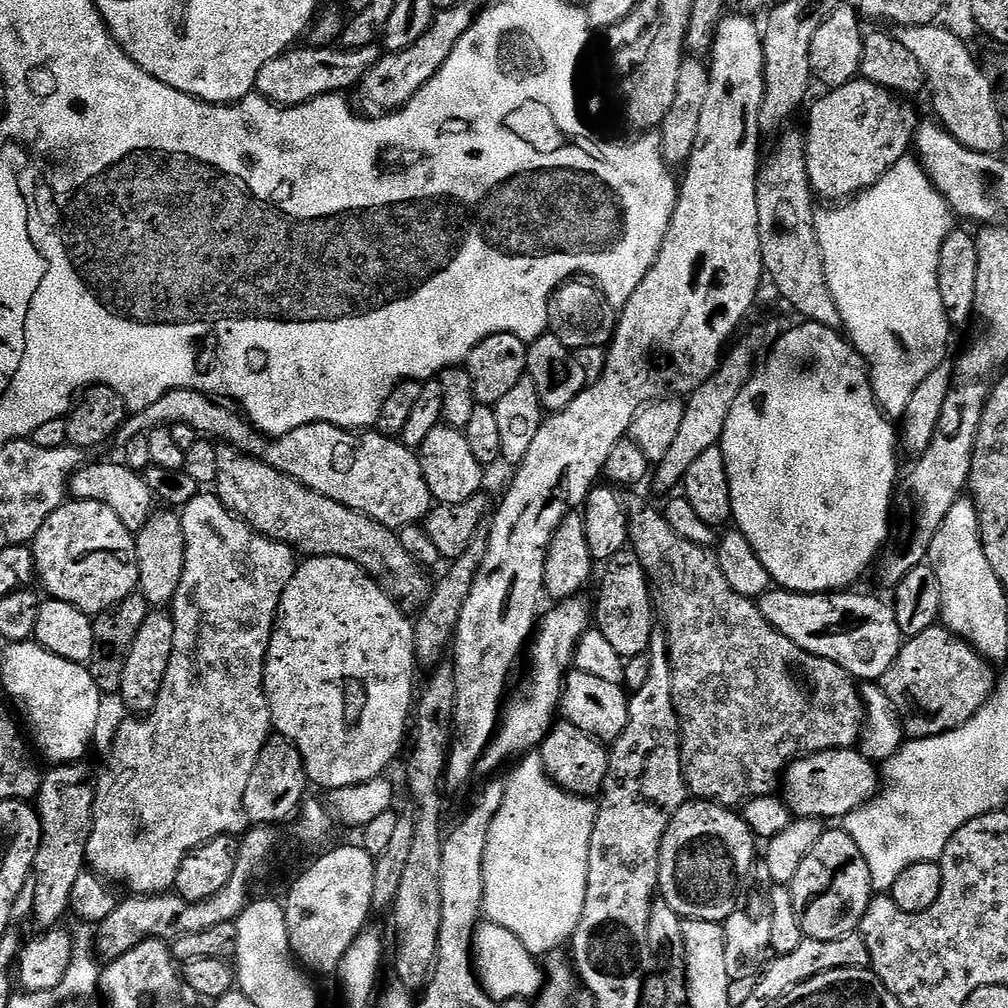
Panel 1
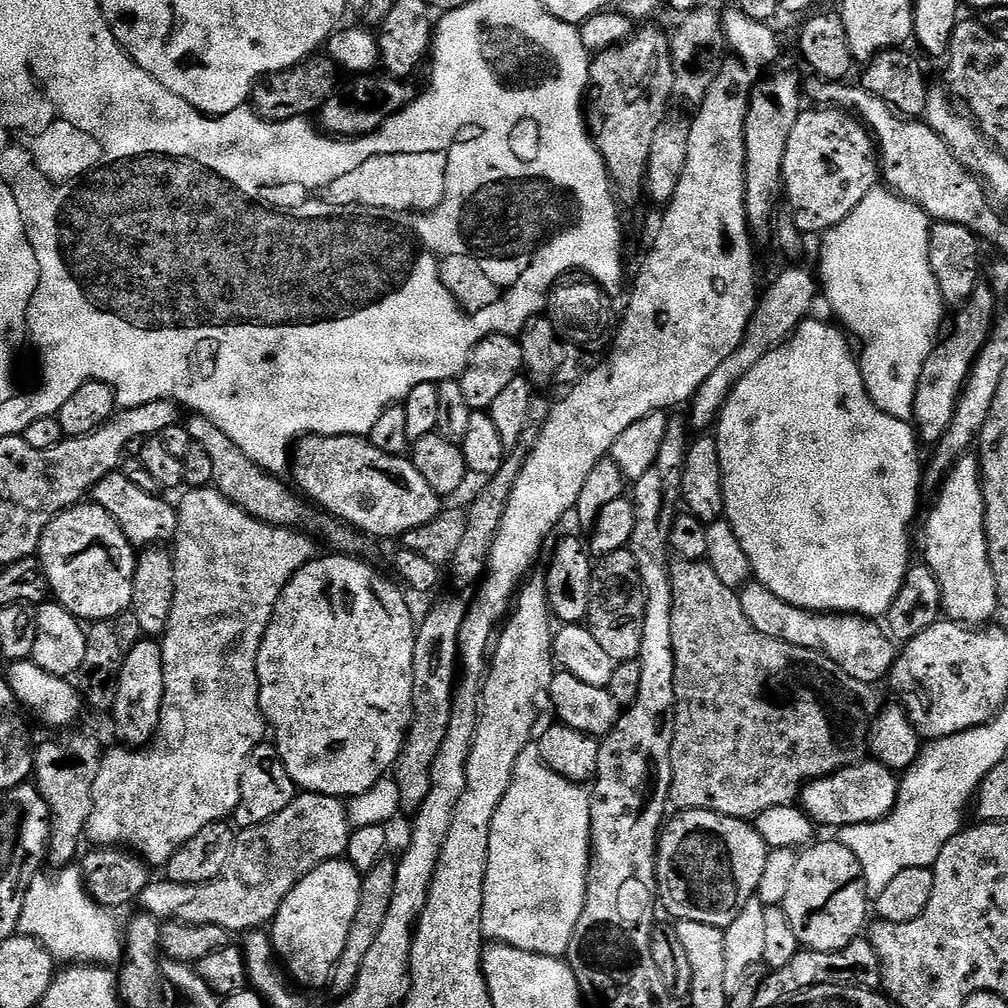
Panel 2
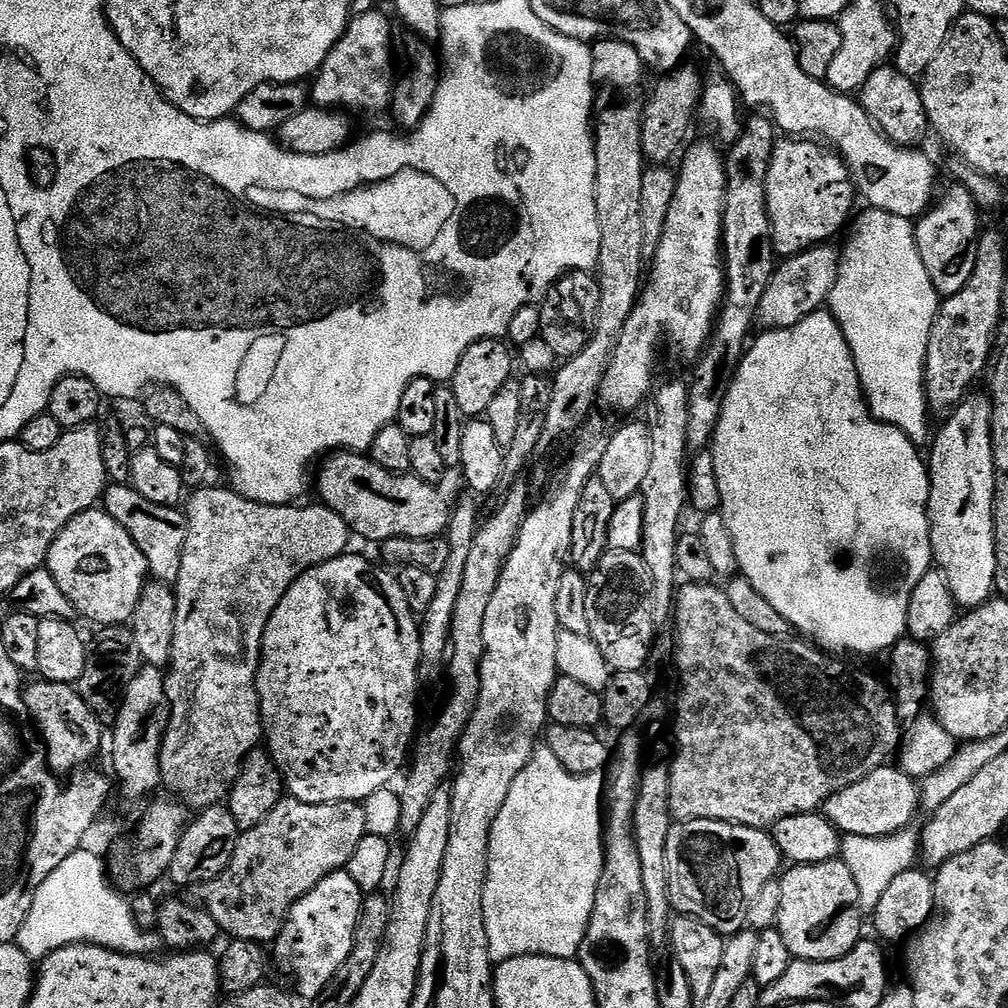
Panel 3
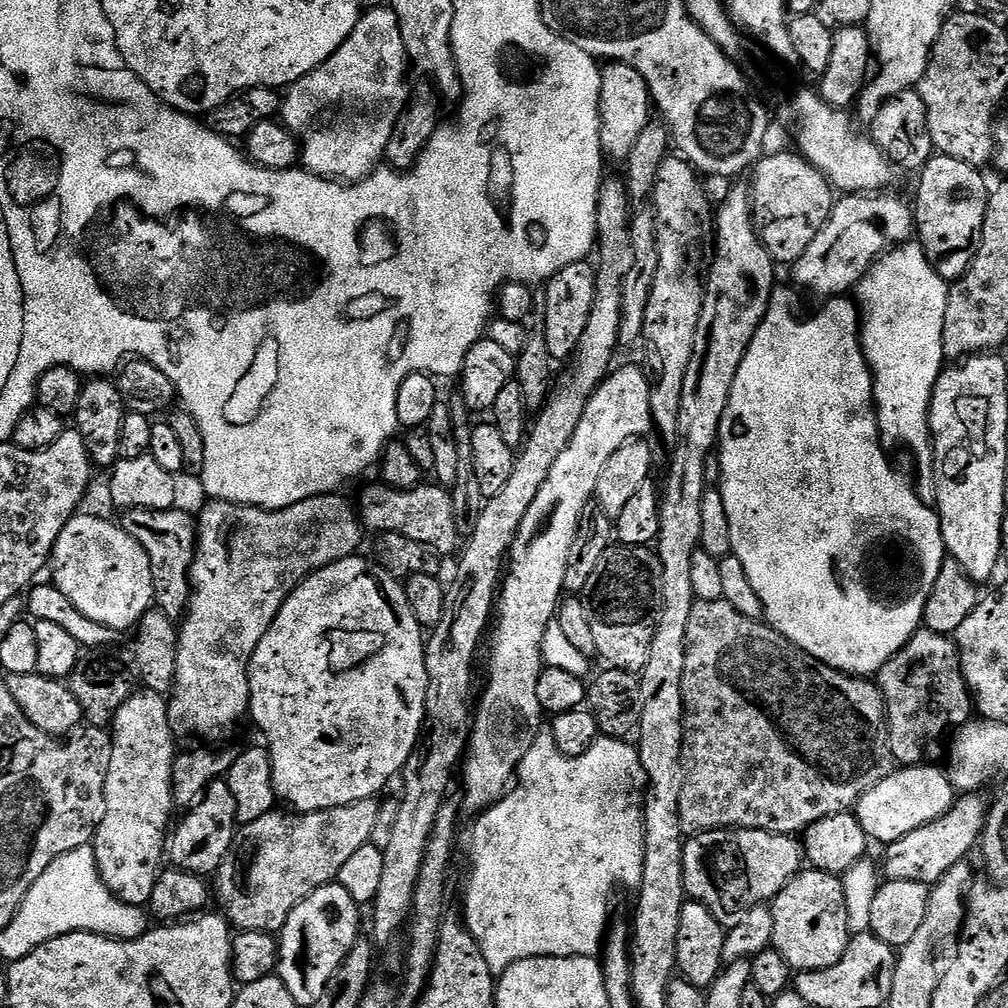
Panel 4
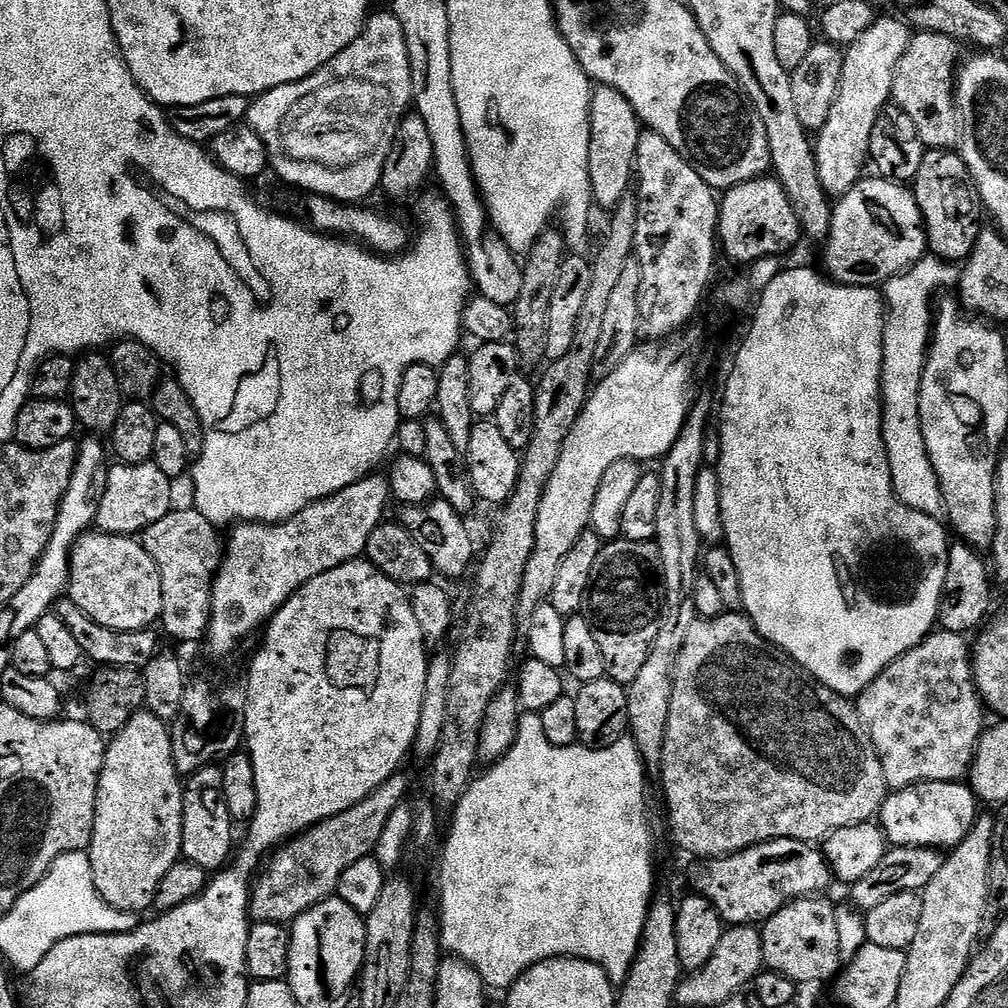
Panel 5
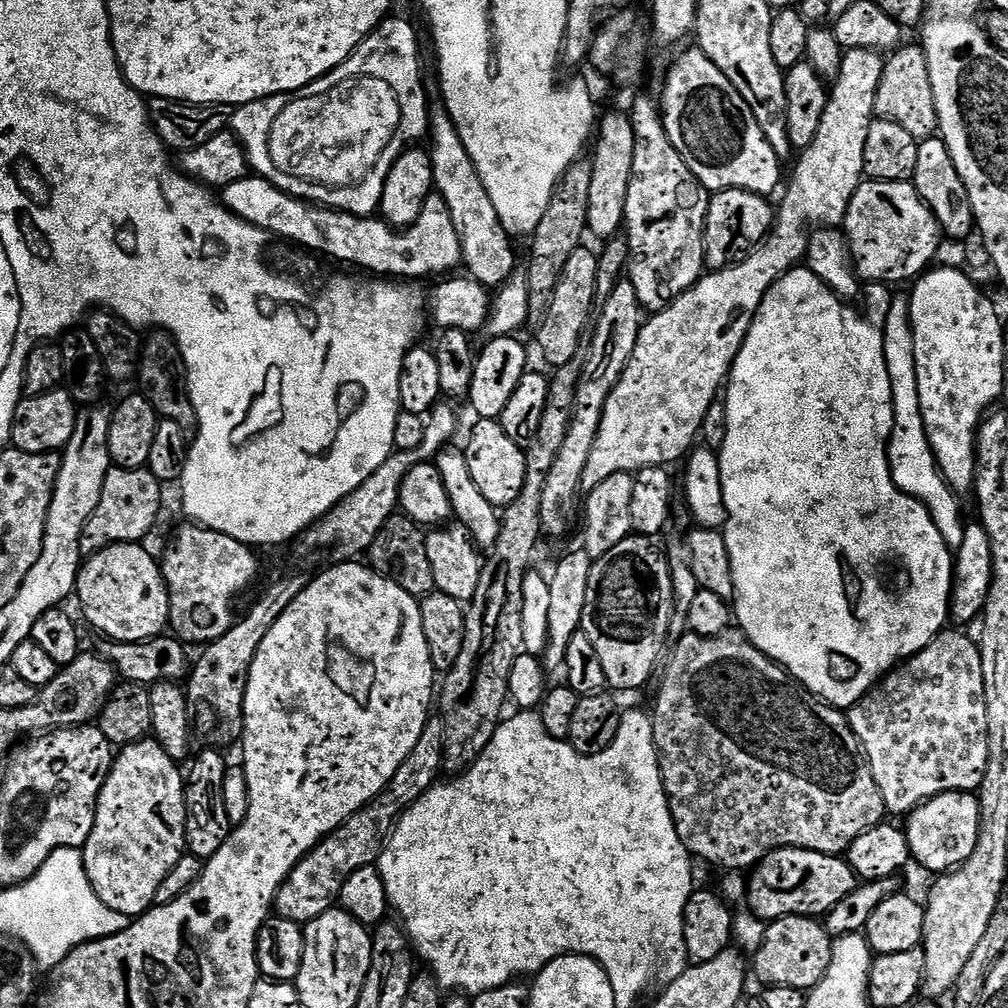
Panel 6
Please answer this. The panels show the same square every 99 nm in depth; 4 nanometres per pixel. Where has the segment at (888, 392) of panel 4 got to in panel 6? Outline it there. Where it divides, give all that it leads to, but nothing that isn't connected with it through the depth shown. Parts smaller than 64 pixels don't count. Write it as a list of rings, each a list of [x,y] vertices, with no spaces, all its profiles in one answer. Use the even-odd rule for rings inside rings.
[[[904,298],[893,299],[890,306],[890,314],[886,322],[882,325],[884,334],[884,357],[886,358],[886,370],[890,374],[890,386],[892,387],[892,401],[894,402],[894,426],[888,439],[888,465],[890,474],[899,488],[914,499],[920,500],[930,514],[934,526],[938,526],[938,534],[946,542],[946,546],[955,550],[962,546],[962,534],[966,527],[965,521],[960,521],[960,504],[957,493],[952,491],[952,487],[946,483],[939,466],[936,464],[936,456],[932,452],[932,447],[926,434],[926,426],[922,422],[922,410],[920,409],[920,399],[918,398],[918,374],[916,373],[916,363],[914,362],[914,338],[912,337],[912,327],[908,321],[908,302]]]

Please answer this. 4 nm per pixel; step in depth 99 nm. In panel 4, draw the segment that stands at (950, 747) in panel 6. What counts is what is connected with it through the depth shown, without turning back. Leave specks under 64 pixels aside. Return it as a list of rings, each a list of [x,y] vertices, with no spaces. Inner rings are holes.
[[[927,630],[914,633],[910,642],[906,642],[906,646],[902,646],[894,658],[881,666],[874,677],[874,683],[886,713],[886,724],[888,720],[888,752],[900,766],[923,765],[924,747],[934,743],[944,731],[947,733],[953,726],[967,724],[974,712],[967,684],[960,673],[959,653],[952,636],[934,634]]]

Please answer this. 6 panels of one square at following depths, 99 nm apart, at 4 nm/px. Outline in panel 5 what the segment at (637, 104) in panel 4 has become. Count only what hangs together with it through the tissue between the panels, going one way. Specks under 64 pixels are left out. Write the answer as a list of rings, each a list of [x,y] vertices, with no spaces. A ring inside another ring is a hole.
[[[597,87],[592,93],[592,105],[588,115],[590,122],[590,158],[588,173],[595,207],[611,210],[618,206],[624,196],[629,195],[630,185],[634,180],[636,151],[642,131],[642,121],[636,117],[634,106],[613,88]]]

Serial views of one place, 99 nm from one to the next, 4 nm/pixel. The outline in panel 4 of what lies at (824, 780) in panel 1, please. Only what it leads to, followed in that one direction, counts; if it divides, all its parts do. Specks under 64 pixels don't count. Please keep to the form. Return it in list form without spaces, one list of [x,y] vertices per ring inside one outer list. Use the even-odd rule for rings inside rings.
[[[900,766],[889,776],[881,775],[872,787],[862,794],[856,804],[854,815],[868,835],[869,841],[887,846],[900,840],[906,834],[942,818],[951,810],[958,799],[947,775],[929,766]]]

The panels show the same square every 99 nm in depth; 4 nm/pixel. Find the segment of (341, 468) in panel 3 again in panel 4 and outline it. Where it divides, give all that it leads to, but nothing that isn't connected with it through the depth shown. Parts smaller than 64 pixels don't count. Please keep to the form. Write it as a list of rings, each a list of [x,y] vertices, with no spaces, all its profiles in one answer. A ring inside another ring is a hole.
[[[383,482],[375,483],[369,488],[362,489],[360,504],[358,500],[358,515],[367,531],[369,528],[372,534],[382,532],[402,534],[414,542],[423,544],[429,550],[435,550],[437,553],[440,551],[444,556],[450,555],[452,551],[454,551],[453,553],[457,551],[462,539],[458,530],[455,529],[451,505],[452,493],[447,487],[424,482],[418,488],[402,490],[401,488],[391,488],[390,485]]]

